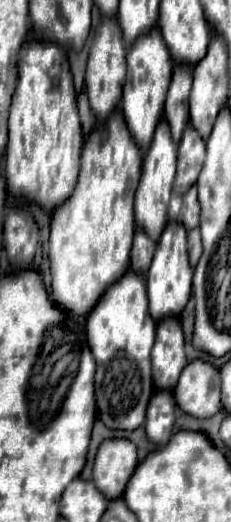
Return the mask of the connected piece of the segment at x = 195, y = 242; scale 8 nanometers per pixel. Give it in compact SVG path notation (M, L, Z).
M193 229L187 233L187 247L189 247L189 263L191 263L191 267L195 267L201 257L201 251L203 251L199 229Z

